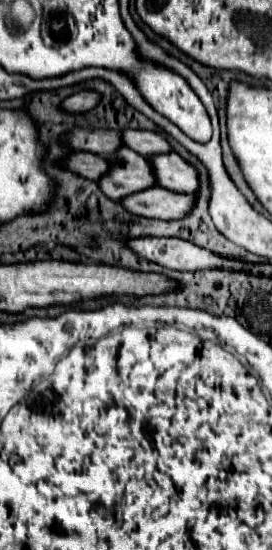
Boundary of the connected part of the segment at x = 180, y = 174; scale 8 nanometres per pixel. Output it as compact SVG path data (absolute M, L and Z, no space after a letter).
M157 154L147 156L147 162L155 166L155 178L159 178L159 186L175 192L195 192L199 186L197 170L187 164L177 154Z

